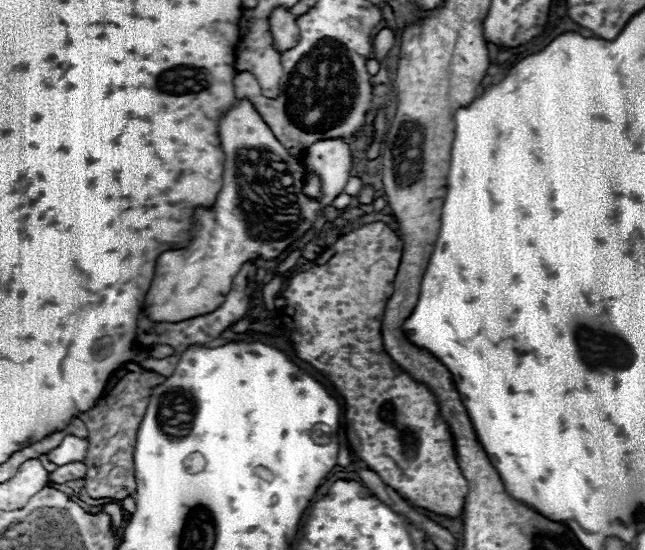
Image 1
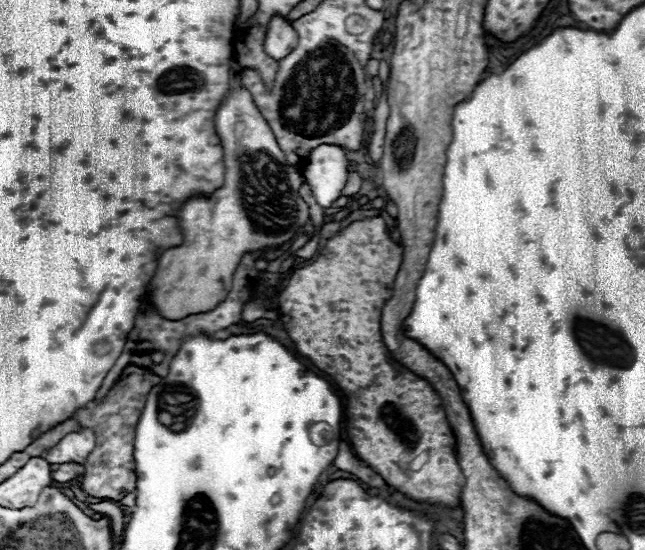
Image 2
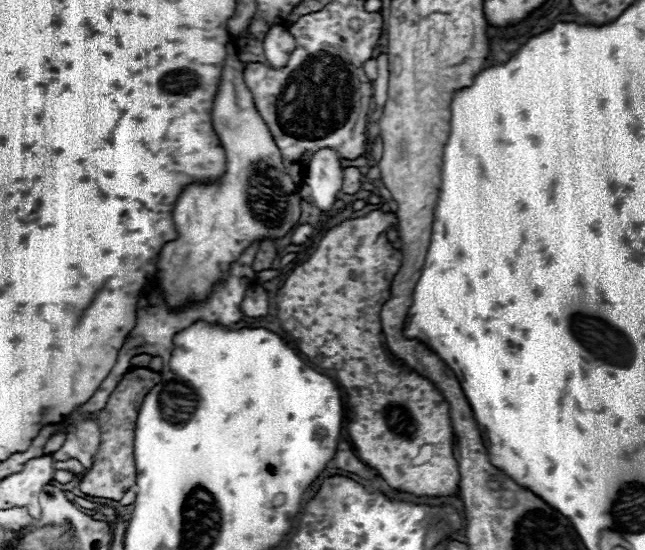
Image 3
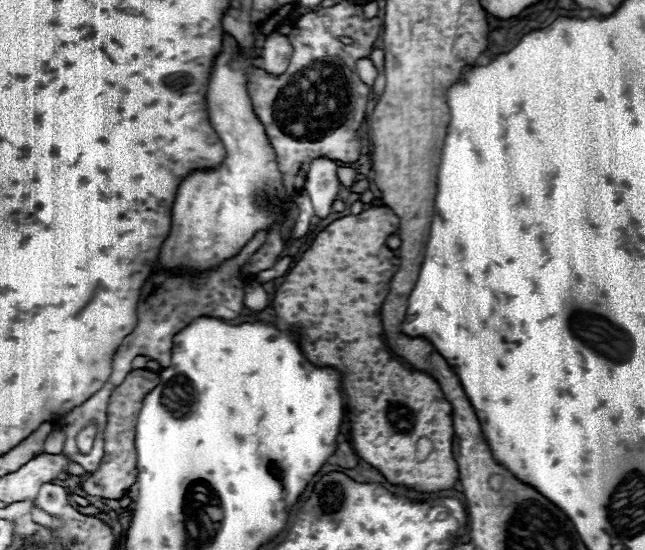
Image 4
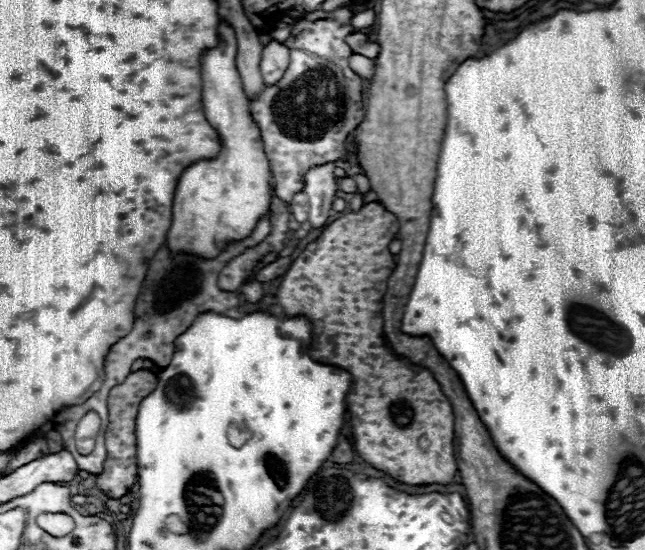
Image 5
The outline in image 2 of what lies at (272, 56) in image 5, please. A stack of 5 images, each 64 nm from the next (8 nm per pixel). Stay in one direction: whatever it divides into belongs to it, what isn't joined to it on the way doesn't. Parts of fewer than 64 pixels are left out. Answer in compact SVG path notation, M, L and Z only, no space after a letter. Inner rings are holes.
M274 16L270 20L266 42L264 42L266 54L276 58L276 62L280 62L282 58L286 58L296 48L296 42L298 42L298 36L296 36L292 24L286 18Z

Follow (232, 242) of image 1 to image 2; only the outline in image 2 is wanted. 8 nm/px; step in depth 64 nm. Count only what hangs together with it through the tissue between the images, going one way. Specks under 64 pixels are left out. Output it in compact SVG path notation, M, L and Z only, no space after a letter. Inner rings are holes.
M234 60L230 64L230 90L216 110L214 126L216 134L220 136L220 144L224 148L224 160L226 160L224 184L210 196L192 196L180 206L176 218L184 234L184 242L180 246L164 250L164 254L158 258L158 268L150 282L152 300L158 312L170 320L180 320L188 314L212 310L230 292L232 274L244 252L254 252L260 248L276 248L288 242L300 232L300 228L306 224L310 216L308 204L298 194L304 176L296 168L284 164L286 156L280 150L270 126L260 116L260 110L256 110L252 94L248 94L248 90L240 86L240 66Z

